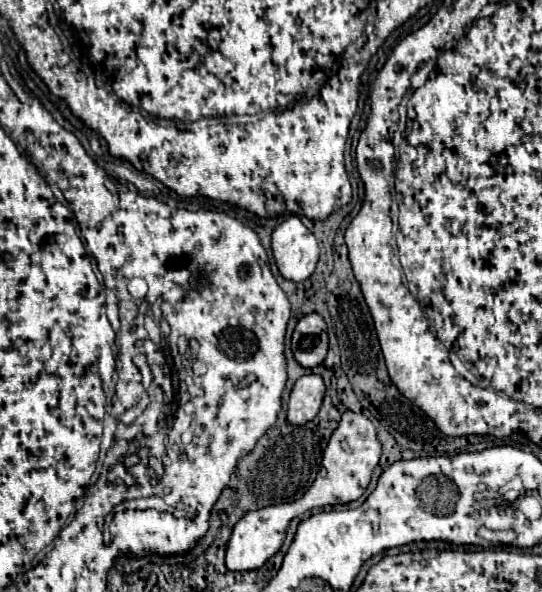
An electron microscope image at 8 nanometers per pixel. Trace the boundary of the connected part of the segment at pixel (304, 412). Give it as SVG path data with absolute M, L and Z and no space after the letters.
M308 374L302 376L290 394L288 402L288 422L290 424L306 424L316 418L322 400L326 396L326 386L322 376Z

